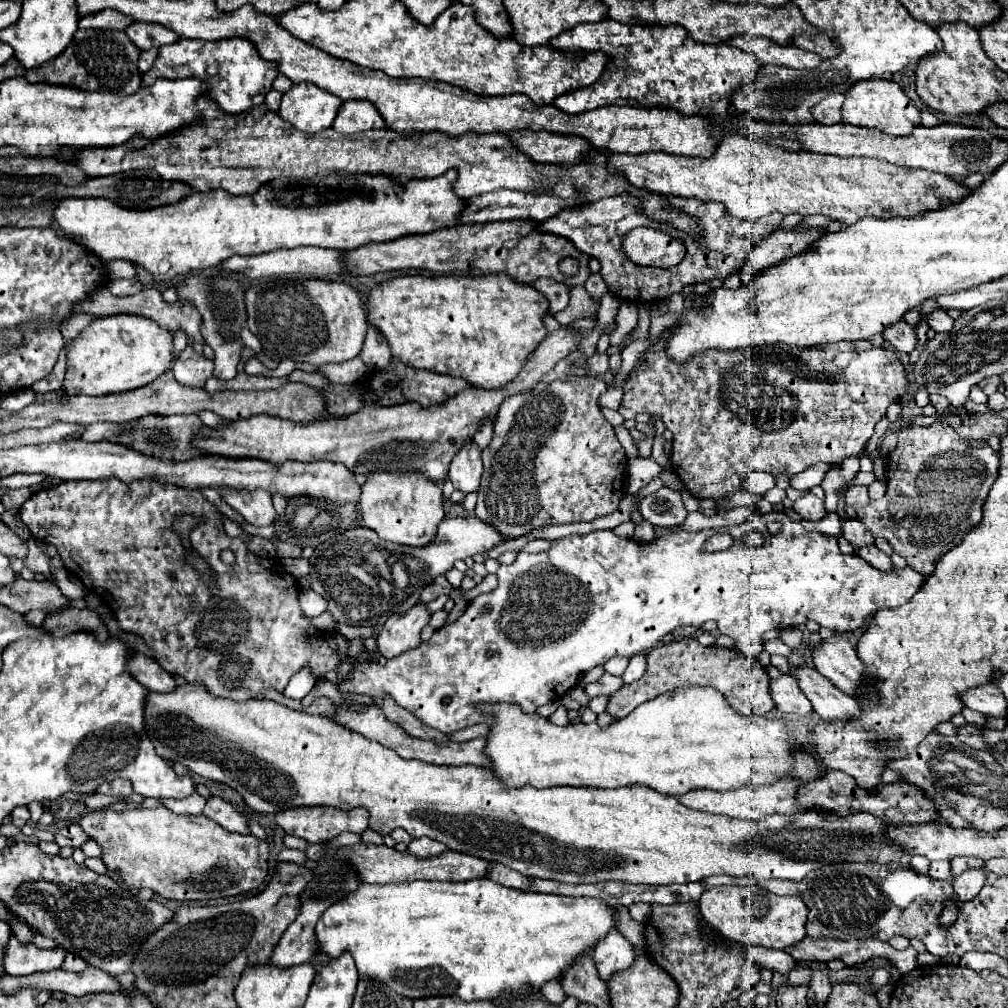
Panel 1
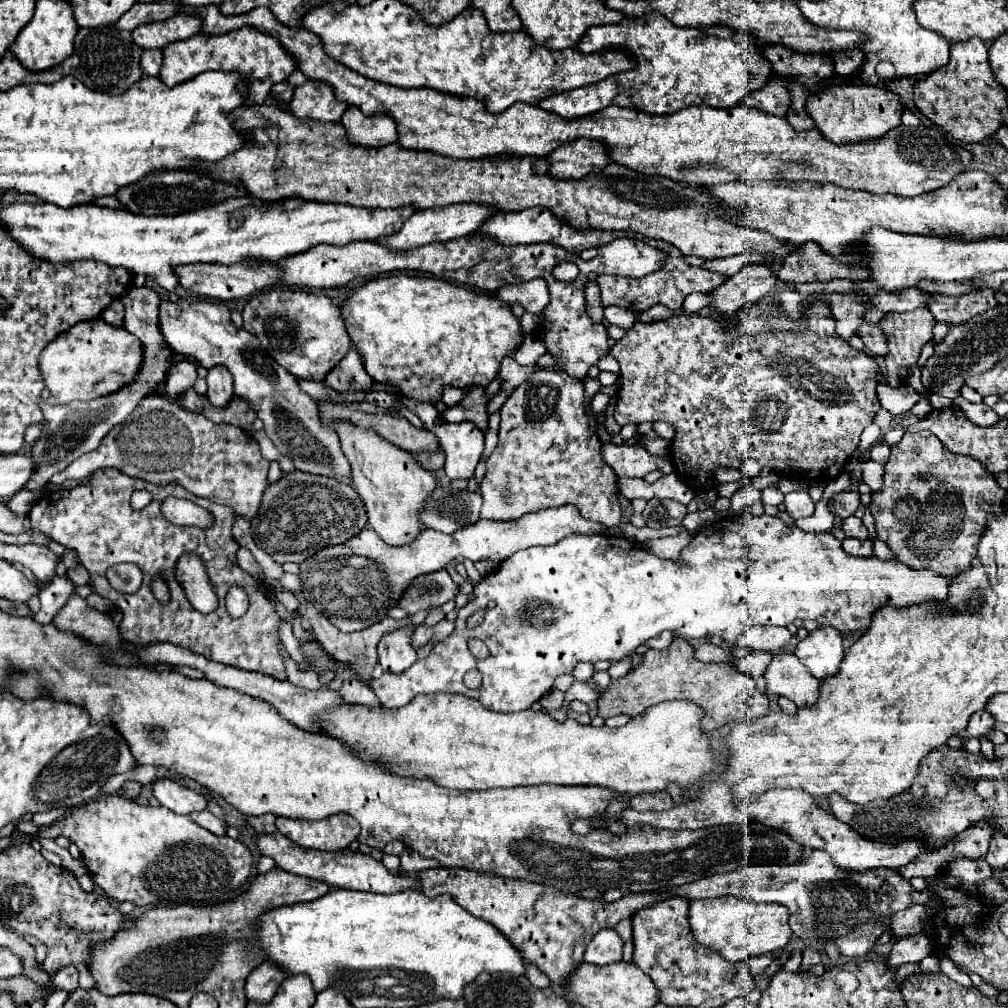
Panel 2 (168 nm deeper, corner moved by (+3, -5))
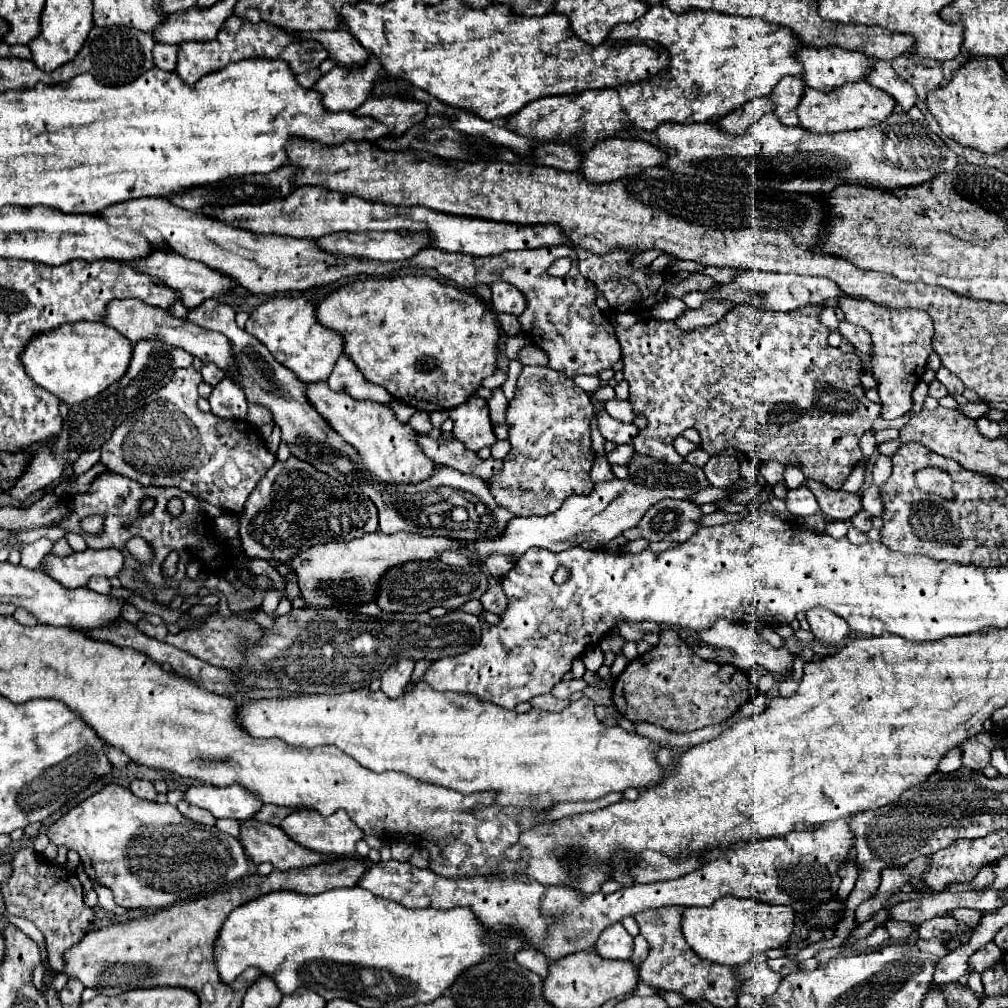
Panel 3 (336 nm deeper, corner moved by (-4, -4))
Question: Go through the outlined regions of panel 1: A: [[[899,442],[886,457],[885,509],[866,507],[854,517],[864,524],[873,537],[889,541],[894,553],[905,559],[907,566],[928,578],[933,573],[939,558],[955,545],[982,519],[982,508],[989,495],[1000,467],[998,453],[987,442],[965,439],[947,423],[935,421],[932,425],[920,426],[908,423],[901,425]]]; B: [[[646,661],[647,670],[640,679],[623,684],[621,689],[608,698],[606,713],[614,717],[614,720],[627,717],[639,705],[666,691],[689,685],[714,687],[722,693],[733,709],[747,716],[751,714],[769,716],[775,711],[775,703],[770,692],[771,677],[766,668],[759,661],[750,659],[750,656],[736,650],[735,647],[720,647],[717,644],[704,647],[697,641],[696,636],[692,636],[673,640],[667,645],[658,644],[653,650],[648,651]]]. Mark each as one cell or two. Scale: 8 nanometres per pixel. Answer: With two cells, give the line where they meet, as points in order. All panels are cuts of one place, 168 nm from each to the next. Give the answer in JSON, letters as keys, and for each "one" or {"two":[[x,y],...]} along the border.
{"A":"one","B":"one"}

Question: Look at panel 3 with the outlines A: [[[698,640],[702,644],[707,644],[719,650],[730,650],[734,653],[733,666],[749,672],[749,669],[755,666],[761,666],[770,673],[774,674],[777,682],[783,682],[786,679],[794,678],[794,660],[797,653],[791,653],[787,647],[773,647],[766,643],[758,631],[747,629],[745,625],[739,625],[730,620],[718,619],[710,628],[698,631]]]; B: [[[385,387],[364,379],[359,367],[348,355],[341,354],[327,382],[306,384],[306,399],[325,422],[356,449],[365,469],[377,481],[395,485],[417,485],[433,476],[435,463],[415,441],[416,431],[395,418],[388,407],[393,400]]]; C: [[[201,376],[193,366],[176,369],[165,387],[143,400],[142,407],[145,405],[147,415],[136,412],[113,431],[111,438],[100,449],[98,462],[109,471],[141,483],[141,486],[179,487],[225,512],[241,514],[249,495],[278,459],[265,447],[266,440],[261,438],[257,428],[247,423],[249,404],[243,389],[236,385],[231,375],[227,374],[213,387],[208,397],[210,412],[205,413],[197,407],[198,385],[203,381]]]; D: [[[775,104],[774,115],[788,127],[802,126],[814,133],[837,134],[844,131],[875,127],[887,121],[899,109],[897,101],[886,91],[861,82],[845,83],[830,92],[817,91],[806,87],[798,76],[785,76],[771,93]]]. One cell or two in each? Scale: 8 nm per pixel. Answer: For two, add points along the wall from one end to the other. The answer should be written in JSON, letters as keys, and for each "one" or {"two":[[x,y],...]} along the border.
{"A":"one","B":{"two":[[325,382],[333,390],[349,394],[354,398],[387,404]]},"C":{"two":[[210,412],[227,420],[245,420]]},"D":{"two":[[805,86],[797,107],[800,125]]}}

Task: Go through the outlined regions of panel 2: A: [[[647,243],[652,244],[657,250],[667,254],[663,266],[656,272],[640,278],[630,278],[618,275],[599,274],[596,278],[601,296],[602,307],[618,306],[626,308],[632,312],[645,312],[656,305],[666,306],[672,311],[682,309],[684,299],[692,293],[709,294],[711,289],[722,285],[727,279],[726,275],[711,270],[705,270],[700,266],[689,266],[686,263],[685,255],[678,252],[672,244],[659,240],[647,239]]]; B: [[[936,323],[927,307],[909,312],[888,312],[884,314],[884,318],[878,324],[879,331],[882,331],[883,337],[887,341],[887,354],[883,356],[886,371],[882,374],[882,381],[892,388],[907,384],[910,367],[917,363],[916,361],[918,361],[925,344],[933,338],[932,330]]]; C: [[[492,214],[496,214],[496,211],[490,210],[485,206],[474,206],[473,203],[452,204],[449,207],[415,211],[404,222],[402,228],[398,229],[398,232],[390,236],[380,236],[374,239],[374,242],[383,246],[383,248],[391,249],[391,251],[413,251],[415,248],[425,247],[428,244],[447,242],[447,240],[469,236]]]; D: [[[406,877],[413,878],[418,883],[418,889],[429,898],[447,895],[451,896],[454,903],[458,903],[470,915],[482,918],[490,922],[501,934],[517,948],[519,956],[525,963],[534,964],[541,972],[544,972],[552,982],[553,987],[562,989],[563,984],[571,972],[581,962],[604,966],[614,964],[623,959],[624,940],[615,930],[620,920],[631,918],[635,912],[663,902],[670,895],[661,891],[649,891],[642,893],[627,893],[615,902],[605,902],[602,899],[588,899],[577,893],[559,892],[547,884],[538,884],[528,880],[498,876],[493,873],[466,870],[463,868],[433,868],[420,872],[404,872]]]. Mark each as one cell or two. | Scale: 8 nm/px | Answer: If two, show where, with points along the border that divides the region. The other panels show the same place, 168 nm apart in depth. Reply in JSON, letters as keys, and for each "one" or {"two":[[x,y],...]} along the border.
{"A":"one","B":"one","C":"one","D":{"two":[[614,929],[609,927],[600,929],[585,945],[583,960]]}}

